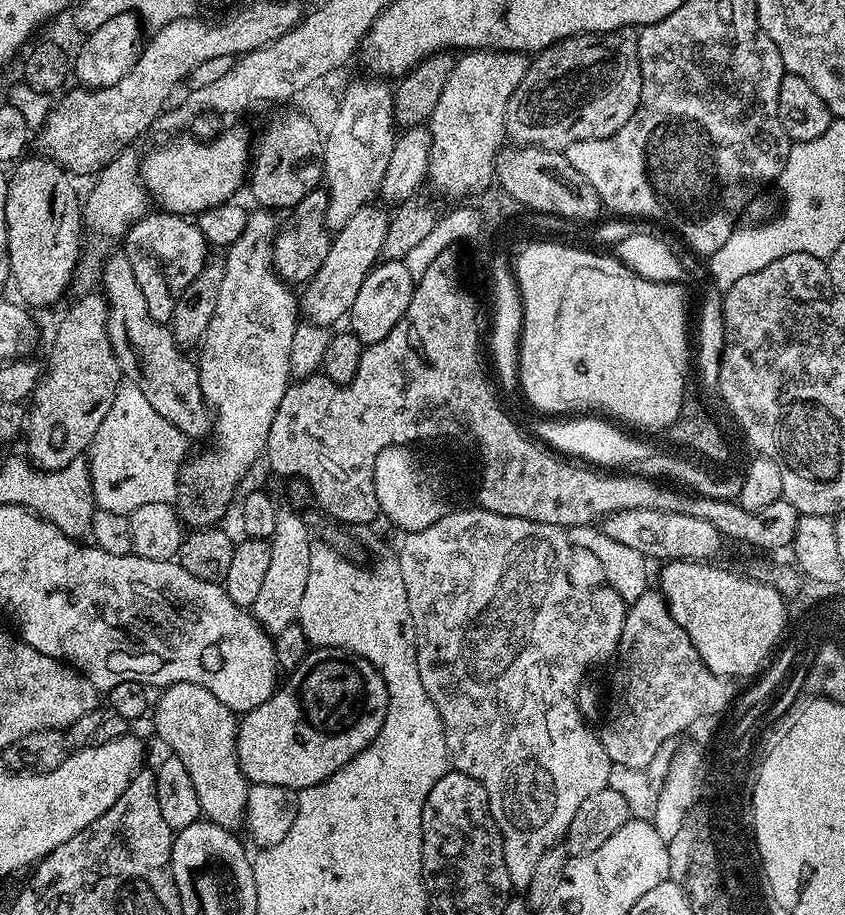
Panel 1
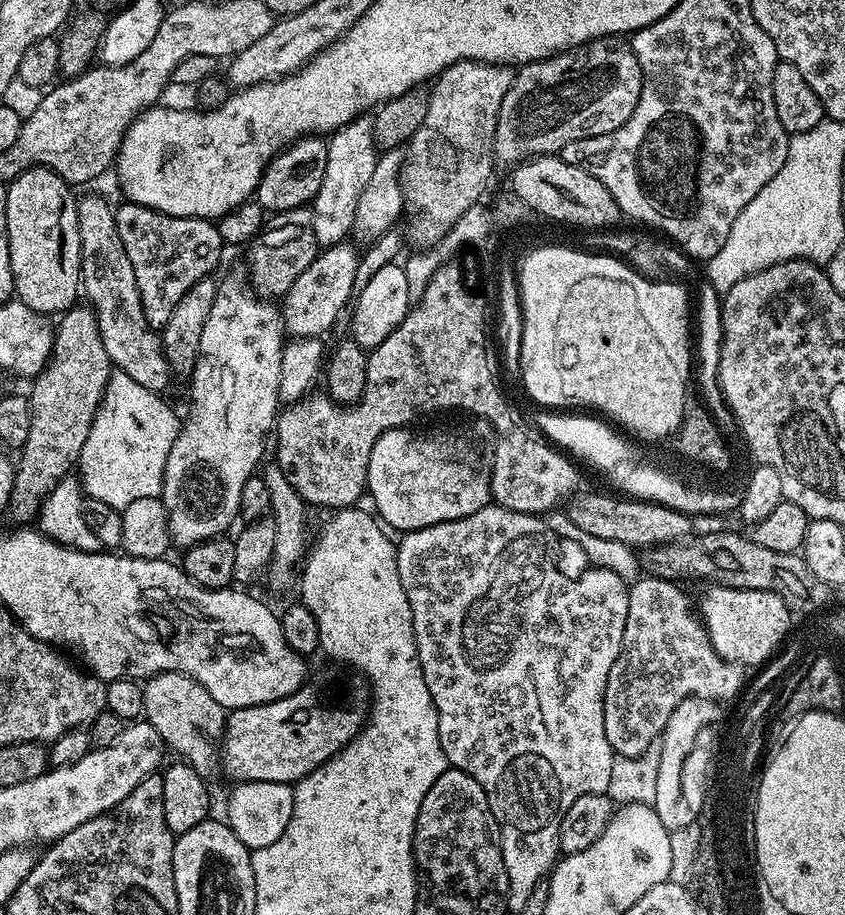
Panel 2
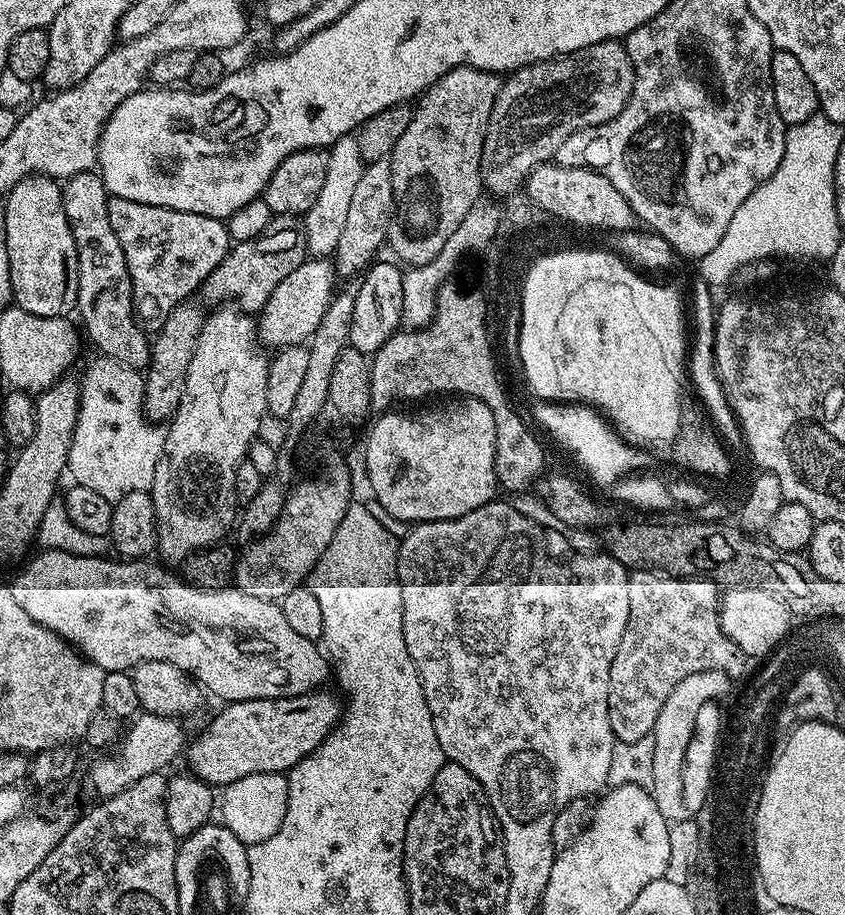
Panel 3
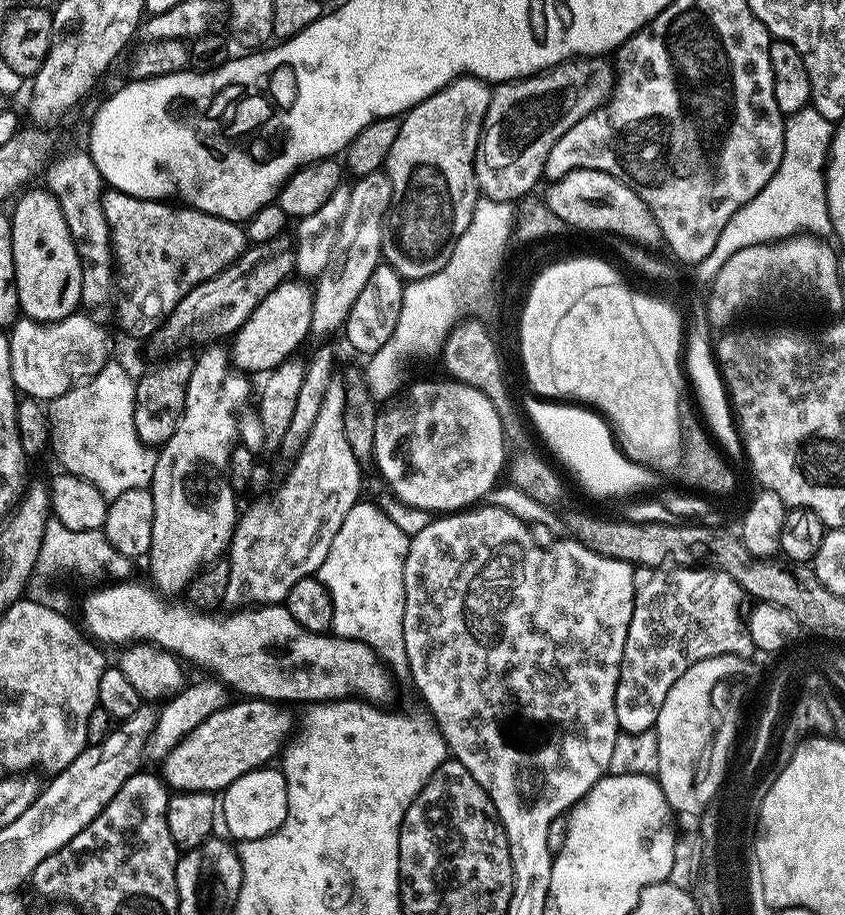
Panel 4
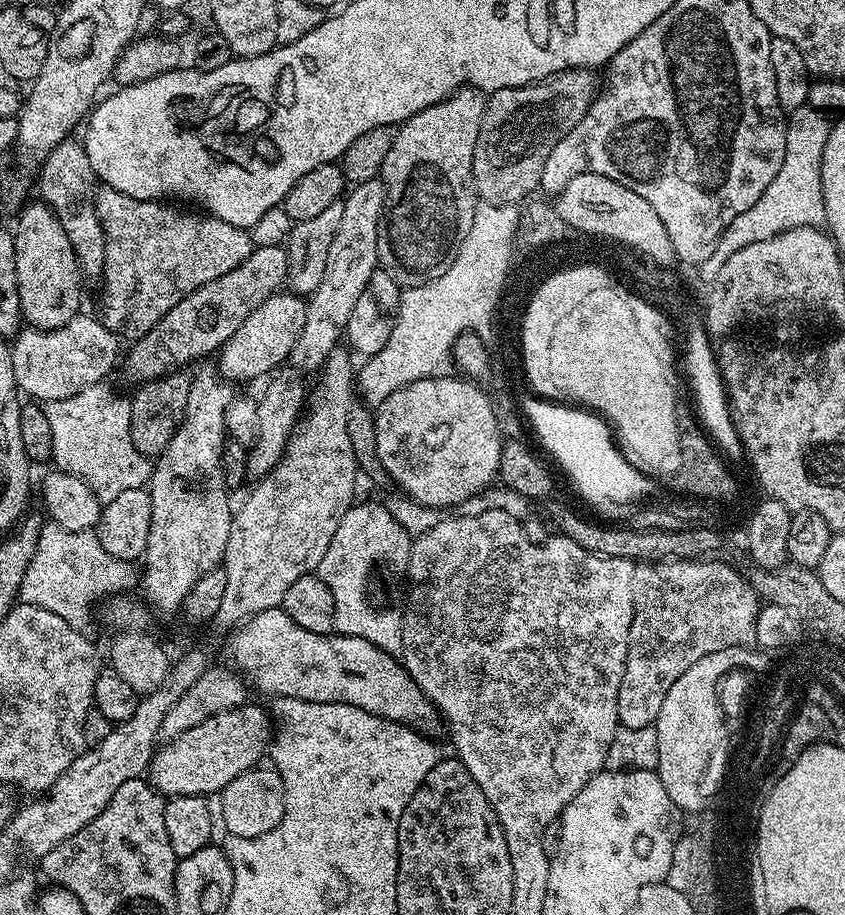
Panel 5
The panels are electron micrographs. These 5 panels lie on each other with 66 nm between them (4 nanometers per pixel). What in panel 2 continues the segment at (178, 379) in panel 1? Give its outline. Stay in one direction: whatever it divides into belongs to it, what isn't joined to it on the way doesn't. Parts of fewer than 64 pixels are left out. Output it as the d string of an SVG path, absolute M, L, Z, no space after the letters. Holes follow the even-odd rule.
M80 196L76 202L78 210L78 234L80 235L80 283L82 296L96 316L98 334L102 336L102 346L106 346L106 354L119 371L130 374L134 382L146 386L146 390L157 394L163 393L168 384L170 369L164 353L164 346L157 329L148 327L146 314L142 310L142 298L138 294L138 278L134 278L134 266L130 266L130 257L126 255L126 246L122 246L122 238L118 238L116 214L113 205L108 205L100 196Z

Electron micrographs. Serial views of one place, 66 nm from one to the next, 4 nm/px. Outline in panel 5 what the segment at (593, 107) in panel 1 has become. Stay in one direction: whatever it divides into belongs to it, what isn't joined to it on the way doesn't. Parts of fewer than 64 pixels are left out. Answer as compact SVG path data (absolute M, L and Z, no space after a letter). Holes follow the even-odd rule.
M568 68L548 76L536 84L517 88L503 88L491 93L484 105L482 126L478 130L478 142L474 146L472 159L472 185L476 187L477 197L485 204L515 204L527 201L540 187L542 166L550 158L550 150L558 146L565 134L590 110L598 95L598 76L590 68Z

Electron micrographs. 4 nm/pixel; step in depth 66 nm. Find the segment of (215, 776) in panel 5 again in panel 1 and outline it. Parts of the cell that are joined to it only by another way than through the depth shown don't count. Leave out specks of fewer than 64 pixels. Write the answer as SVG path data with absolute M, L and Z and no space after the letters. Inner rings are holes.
M313 647L306 654L306 658L302 658L300 665L294 671L287 673L286 679L288 679L288 685L285 688L284 685L277 687L276 693L266 702L262 702L262 706L243 713L236 729L236 753L238 754L242 774L252 784L269 784L270 786L282 786L283 788L299 790L309 788L326 778L330 778L335 772L342 770L342 766L346 766L346 762L350 762L359 752L366 750L366 746L370 746L370 742L374 742L374 738L378 734L378 730L382 730L382 722L386 718L388 691L382 674L378 674L375 666L370 662L366 662L366 658L355 656L353 652L347 652L344 648Z

